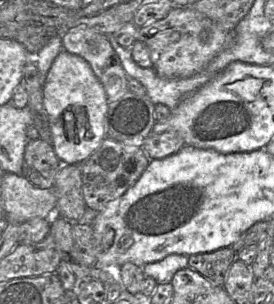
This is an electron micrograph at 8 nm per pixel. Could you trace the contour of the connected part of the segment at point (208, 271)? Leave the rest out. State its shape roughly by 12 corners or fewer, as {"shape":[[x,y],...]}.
{"shape":[[232,247],[189,256],[188,267],[224,286]]}

